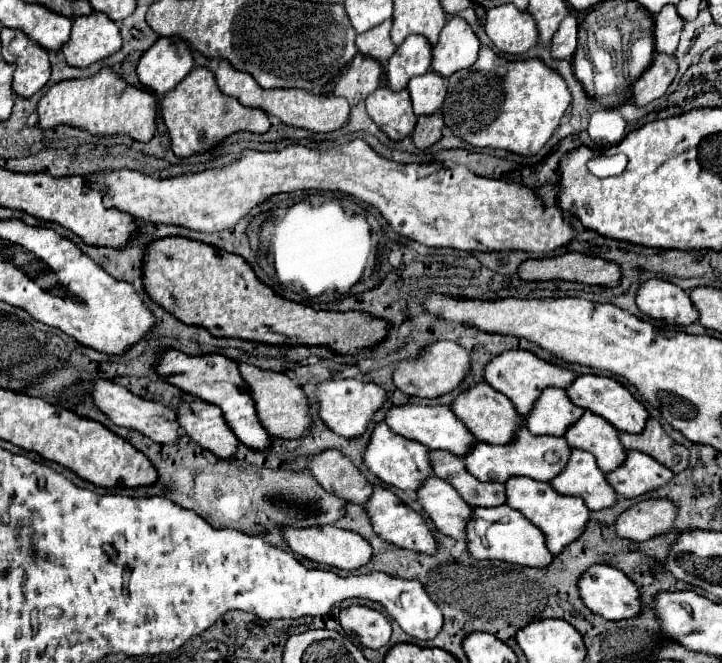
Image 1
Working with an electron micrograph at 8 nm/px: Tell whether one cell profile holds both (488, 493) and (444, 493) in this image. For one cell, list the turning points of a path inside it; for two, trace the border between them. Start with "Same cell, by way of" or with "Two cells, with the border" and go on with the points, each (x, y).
Two cells, with the border (435, 475), (438, 478), (442, 478), (442, 480), (446, 480), (446, 482), (449, 482), (466, 499), (466, 502), (469, 502), (472, 506), (475, 507)

